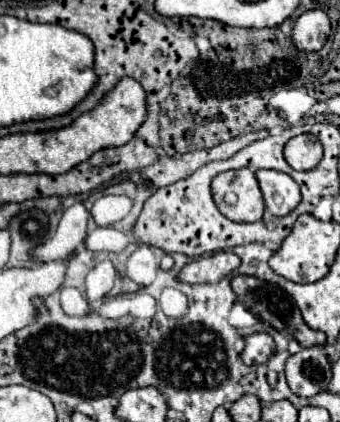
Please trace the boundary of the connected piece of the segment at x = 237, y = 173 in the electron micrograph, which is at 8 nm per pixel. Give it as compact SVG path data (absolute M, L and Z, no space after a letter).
M239 168L217 174L211 180L211 192L225 218L233 222L257 222L263 218L265 202L251 170Z

